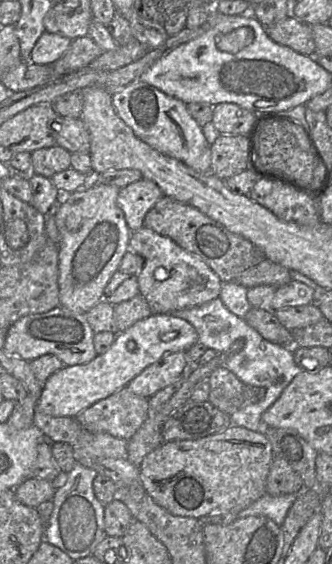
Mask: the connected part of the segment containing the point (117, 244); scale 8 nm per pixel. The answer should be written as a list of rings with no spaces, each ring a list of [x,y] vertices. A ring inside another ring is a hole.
[[[95,184],[80,188],[64,197],[55,214],[59,232],[59,300],[60,306],[85,314],[104,300],[104,290],[119,270],[124,254],[129,250],[129,229],[117,204],[121,188]]]

